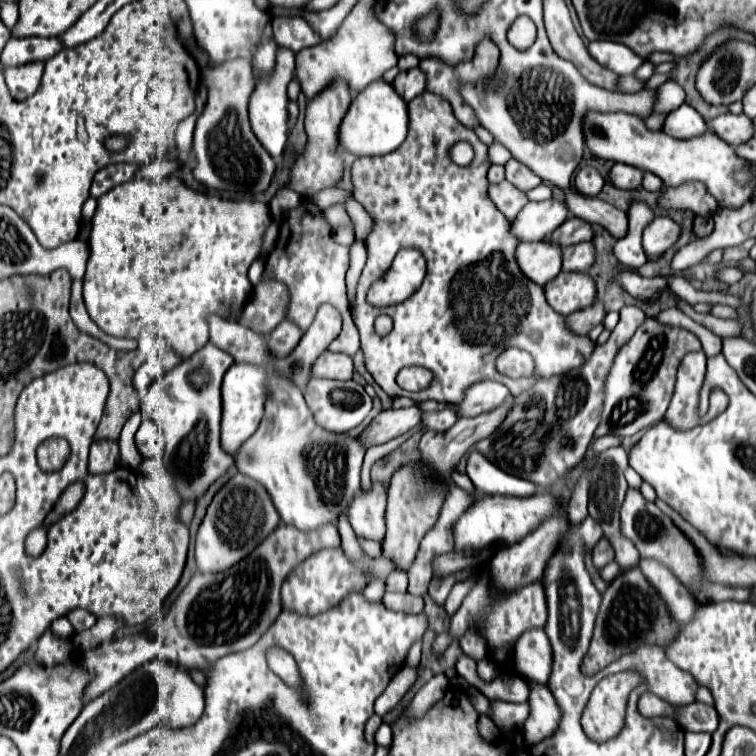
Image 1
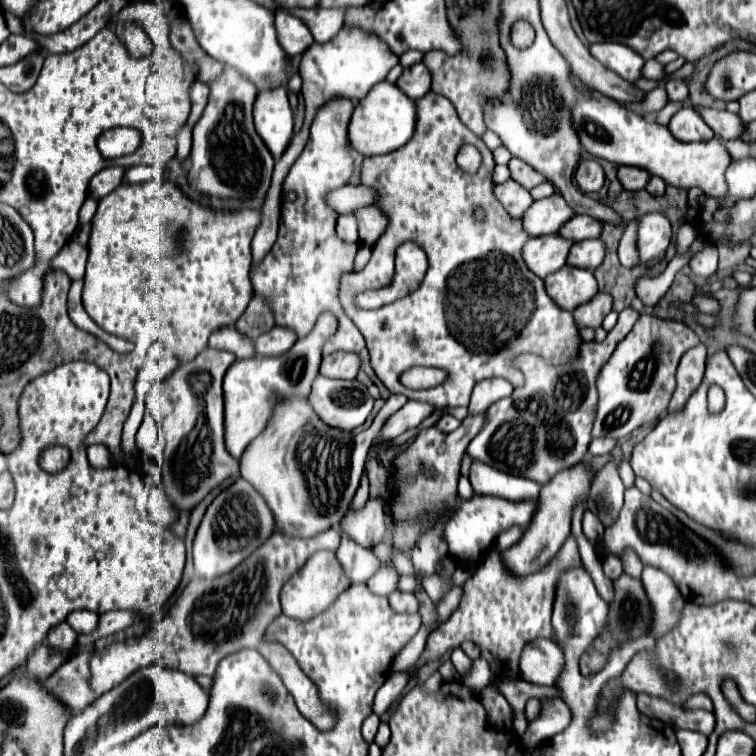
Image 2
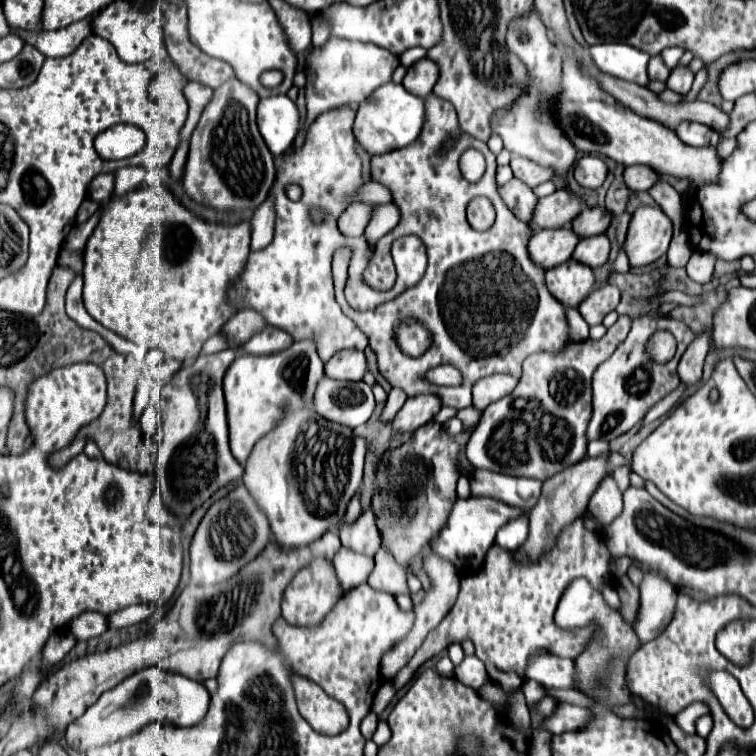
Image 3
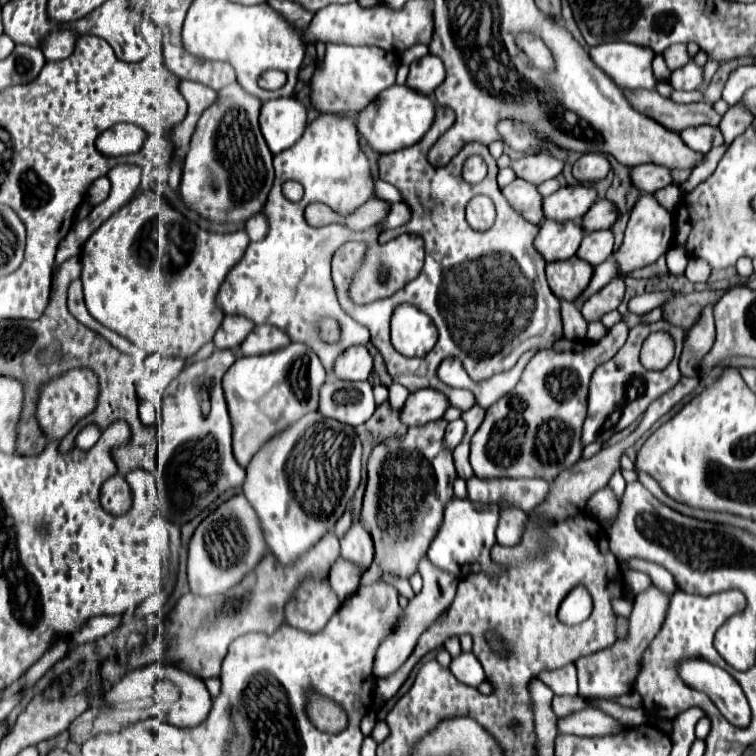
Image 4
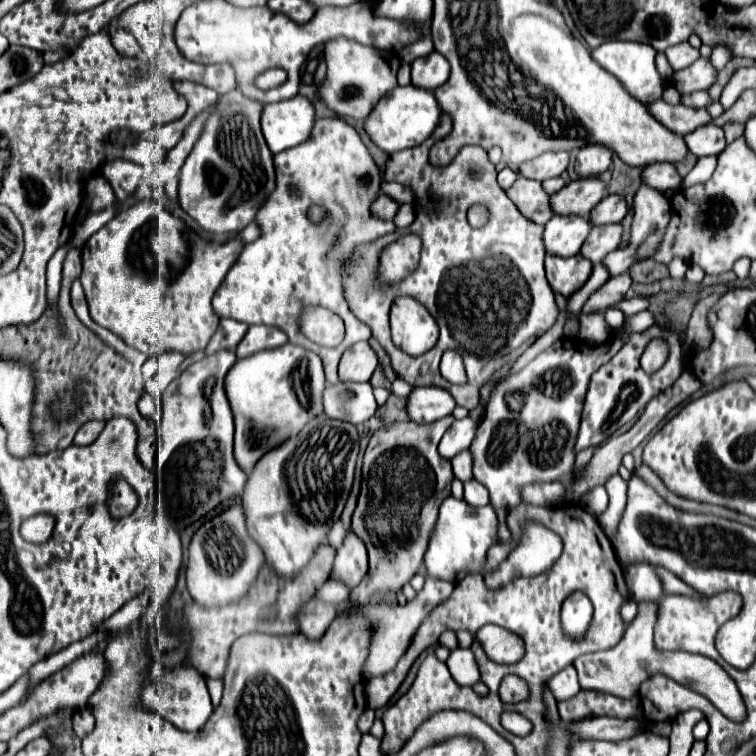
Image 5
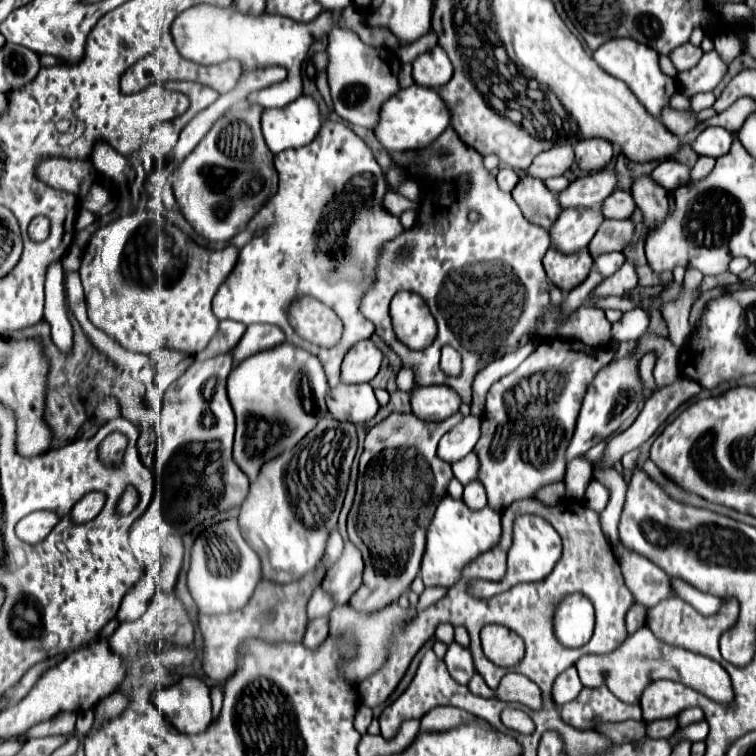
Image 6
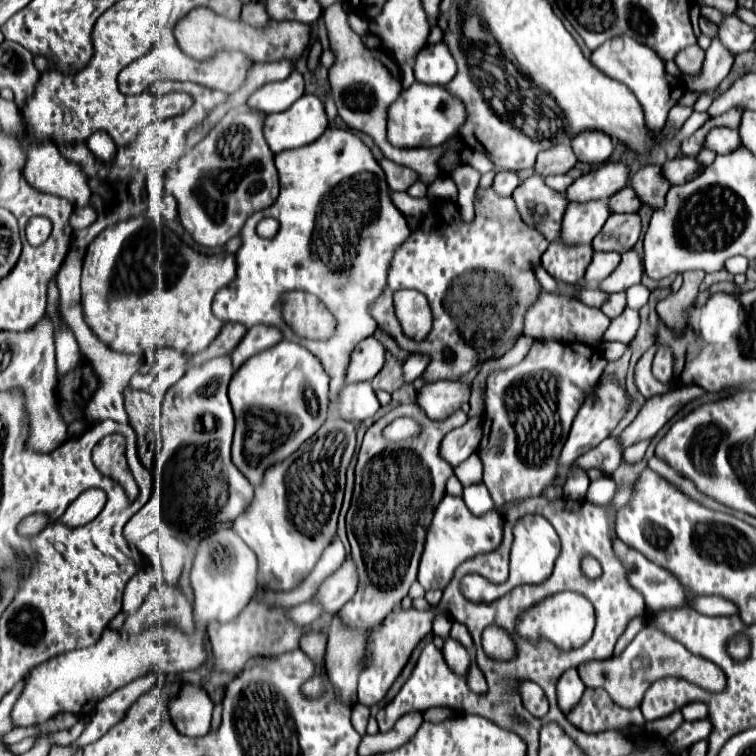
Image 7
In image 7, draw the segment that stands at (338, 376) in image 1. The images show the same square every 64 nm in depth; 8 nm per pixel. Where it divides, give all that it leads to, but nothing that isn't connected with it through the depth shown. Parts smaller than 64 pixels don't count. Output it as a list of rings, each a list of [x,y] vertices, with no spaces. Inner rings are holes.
[[[374,336],[362,340],[350,356],[350,362],[346,368],[346,384],[372,380],[380,372],[382,364],[384,364],[382,344]]]

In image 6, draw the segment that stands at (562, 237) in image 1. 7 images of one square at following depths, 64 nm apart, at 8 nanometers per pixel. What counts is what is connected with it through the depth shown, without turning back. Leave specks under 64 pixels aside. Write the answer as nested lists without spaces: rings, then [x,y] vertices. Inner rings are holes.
[[[614,190],[612,196],[608,196],[608,200],[604,200],[602,204],[602,216],[606,220],[622,220],[622,218],[628,218],[634,212],[634,208],[636,204],[630,192]]]

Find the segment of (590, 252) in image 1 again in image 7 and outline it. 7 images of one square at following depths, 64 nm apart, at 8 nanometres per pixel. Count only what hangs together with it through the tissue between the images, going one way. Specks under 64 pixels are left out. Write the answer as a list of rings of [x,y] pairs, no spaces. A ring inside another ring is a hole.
[[[612,214],[604,228],[592,240],[594,252],[626,252],[640,238],[640,218],[638,214]]]

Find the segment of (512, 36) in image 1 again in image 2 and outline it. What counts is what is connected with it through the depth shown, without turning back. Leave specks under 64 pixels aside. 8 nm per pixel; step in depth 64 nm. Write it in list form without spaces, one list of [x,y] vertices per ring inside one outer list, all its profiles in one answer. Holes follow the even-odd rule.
[[[526,20],[514,22],[512,32],[510,32],[510,42],[516,48],[528,48],[534,42],[534,28],[530,26],[530,22],[526,22]]]

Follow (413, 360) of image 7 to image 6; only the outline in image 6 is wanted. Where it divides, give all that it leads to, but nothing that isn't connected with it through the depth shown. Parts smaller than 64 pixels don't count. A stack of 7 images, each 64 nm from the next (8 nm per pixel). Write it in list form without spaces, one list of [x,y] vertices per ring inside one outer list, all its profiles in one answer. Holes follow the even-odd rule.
[[[402,368],[400,372],[398,372],[398,376],[396,376],[396,386],[398,386],[398,390],[402,390],[402,392],[410,392],[416,384],[414,384],[414,372],[410,370],[410,368]]]

